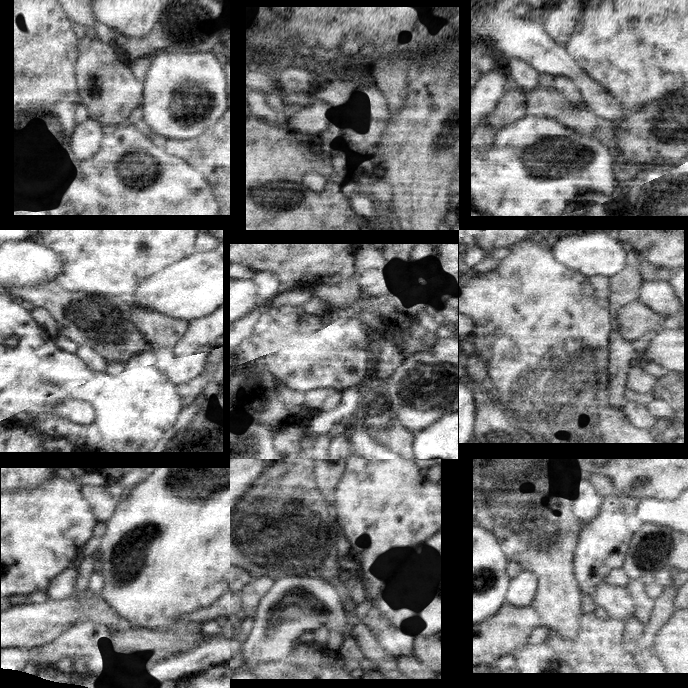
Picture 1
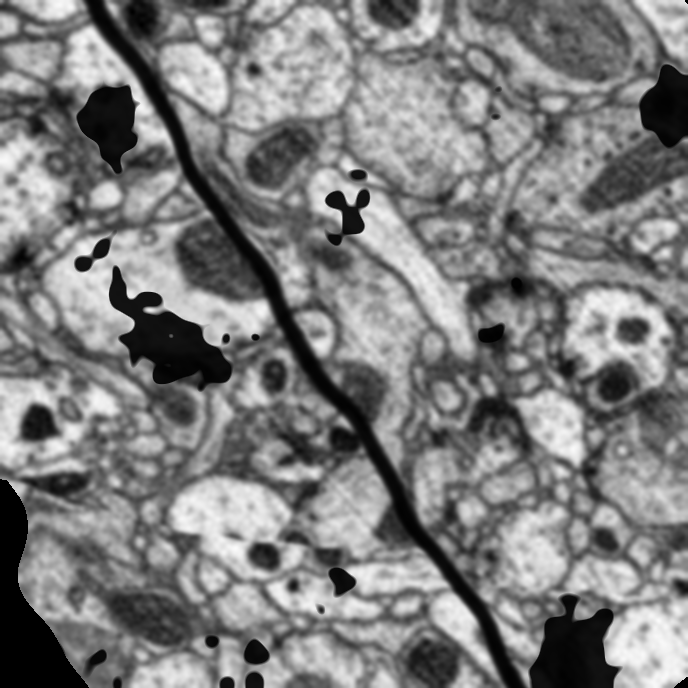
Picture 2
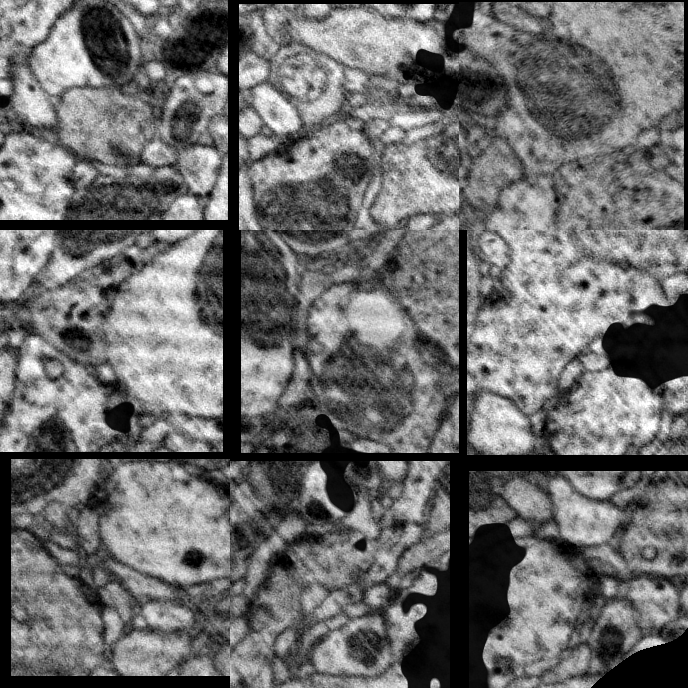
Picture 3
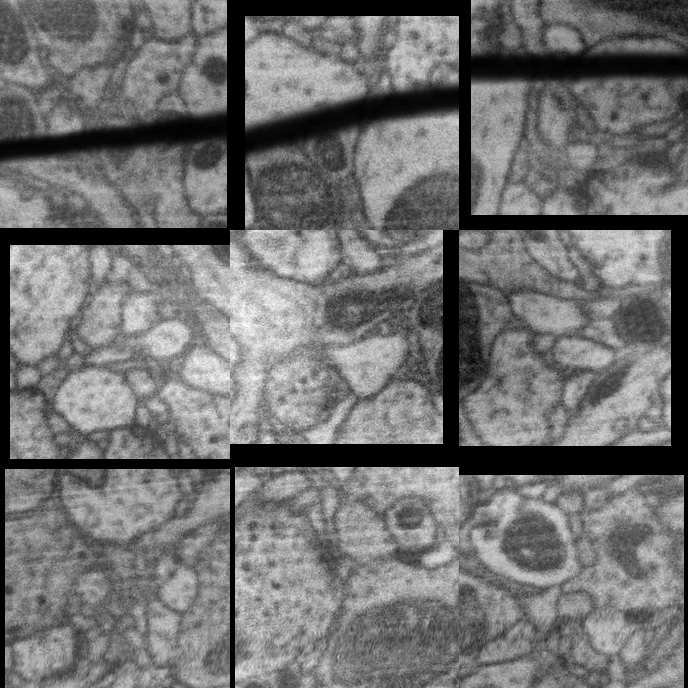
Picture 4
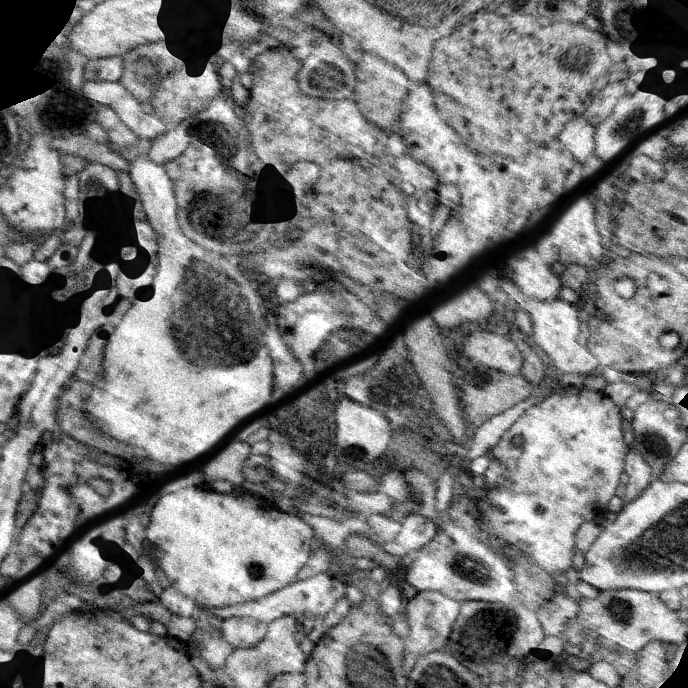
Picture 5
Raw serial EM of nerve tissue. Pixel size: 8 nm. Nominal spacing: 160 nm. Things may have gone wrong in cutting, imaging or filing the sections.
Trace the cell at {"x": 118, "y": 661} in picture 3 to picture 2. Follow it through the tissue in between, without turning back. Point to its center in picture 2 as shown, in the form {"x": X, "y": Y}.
{"x": 240, "y": 608}

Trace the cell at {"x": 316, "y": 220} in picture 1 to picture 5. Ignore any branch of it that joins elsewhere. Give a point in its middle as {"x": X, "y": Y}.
{"x": 282, "y": 124}

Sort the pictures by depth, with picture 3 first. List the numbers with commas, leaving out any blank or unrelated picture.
3, 5, 4, 2, 1

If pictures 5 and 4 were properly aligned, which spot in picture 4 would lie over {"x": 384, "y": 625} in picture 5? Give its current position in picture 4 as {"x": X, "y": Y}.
{"x": 88, "y": 76}

